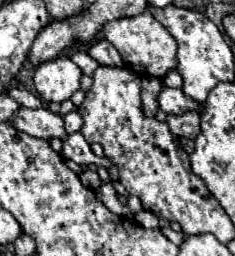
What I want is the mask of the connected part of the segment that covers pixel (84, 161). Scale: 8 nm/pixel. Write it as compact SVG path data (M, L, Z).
M75 132L75 134L67 136L67 140L63 140L61 156L67 158L67 160L77 162L81 166L87 166L87 164L95 164L97 162L97 156L91 152L91 148L89 148L89 144L83 138L81 132Z

